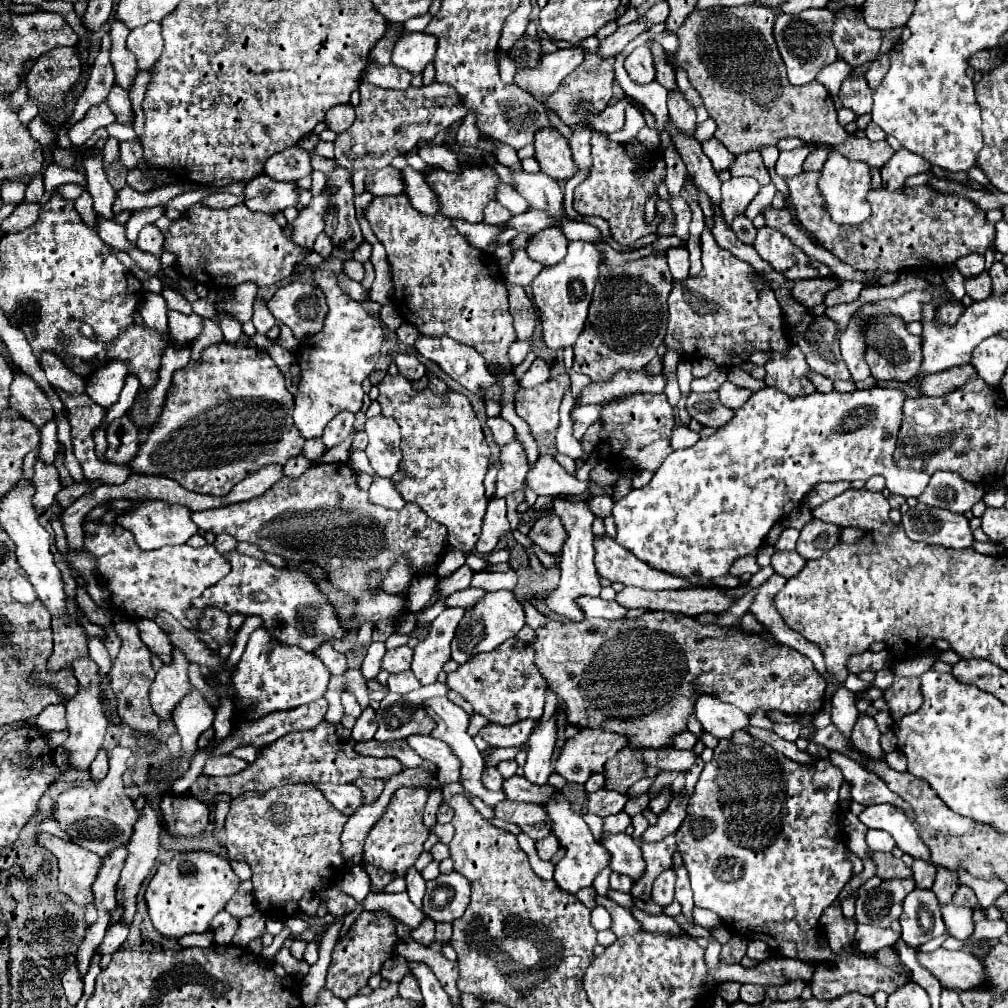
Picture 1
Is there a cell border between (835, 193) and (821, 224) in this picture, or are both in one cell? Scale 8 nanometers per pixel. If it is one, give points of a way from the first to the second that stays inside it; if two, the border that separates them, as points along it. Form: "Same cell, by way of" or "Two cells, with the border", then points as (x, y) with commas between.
Two cells, with the border (818, 173), (818, 190), (820, 191), (820, 196), (824, 199), (825, 211), (829, 214), (832, 222), (841, 225), (859, 226), (867, 219)

